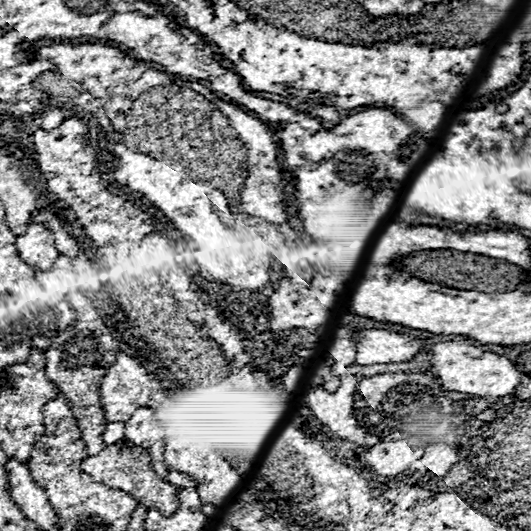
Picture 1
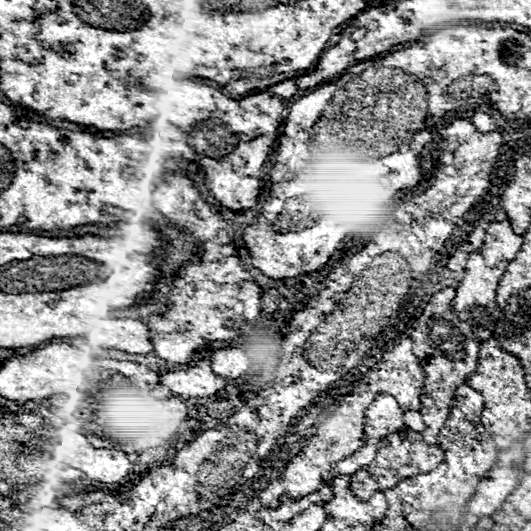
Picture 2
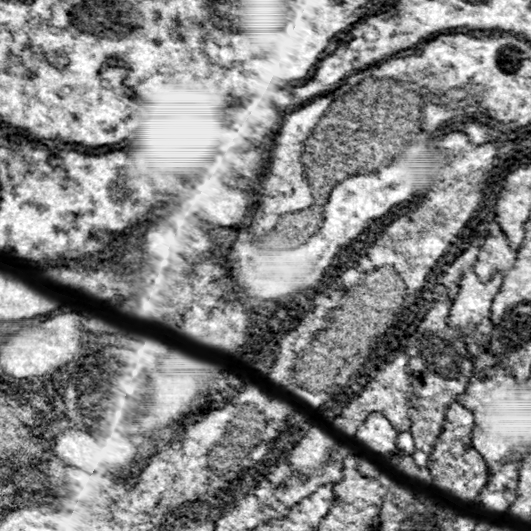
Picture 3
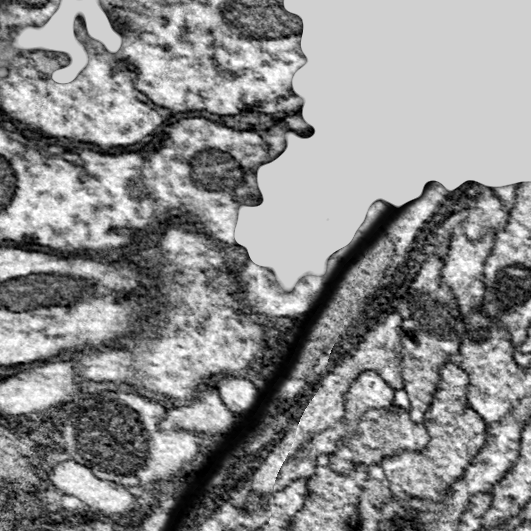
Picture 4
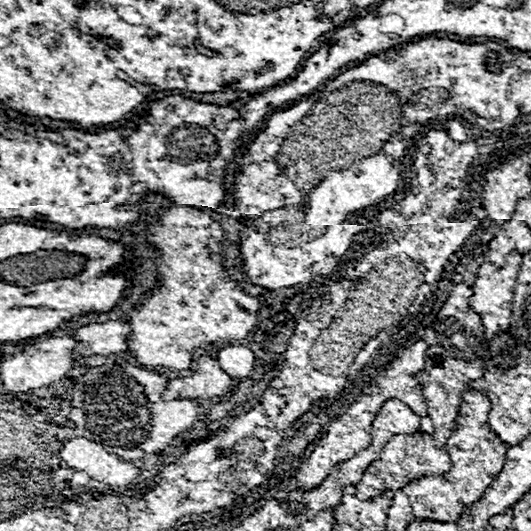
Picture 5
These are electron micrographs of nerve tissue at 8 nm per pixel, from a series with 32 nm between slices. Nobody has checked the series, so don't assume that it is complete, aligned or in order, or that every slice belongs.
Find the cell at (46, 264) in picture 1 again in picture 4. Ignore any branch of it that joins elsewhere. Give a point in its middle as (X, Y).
(487, 211)

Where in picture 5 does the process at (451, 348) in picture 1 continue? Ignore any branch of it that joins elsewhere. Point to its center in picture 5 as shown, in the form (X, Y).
(38, 366)

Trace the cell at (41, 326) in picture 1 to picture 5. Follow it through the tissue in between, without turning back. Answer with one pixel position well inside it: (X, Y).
(493, 293)

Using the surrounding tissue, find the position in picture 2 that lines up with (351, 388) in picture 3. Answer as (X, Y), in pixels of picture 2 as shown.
(358, 368)

